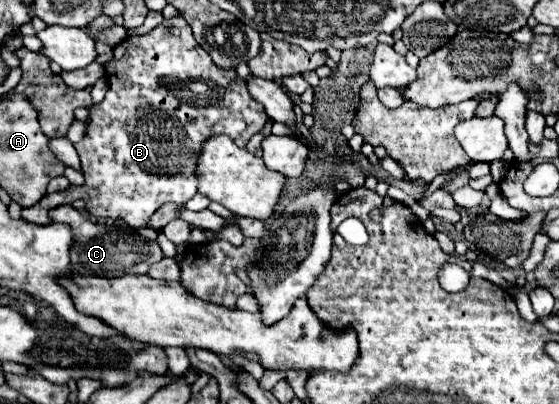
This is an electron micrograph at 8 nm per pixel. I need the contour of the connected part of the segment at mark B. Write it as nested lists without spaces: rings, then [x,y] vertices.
[[[173,17],[173,19],[165,19],[159,27],[155,27],[151,33],[147,35],[133,35],[133,37],[127,37],[123,39],[119,45],[115,45],[113,49],[113,59],[105,65],[105,71],[107,71],[107,81],[109,81],[109,91],[105,95],[105,99],[97,105],[93,105],[89,109],[89,133],[85,139],[81,139],[79,143],[75,143],[75,149],[79,153],[79,159],[81,159],[81,171],[83,171],[83,177],[85,177],[85,183],[83,185],[69,185],[65,191],[57,191],[57,193],[49,193],[45,195],[37,205],[29,207],[29,209],[23,209],[21,217],[25,221],[31,221],[31,223],[37,223],[37,225],[47,225],[51,223],[51,217],[49,217],[49,211],[61,203],[73,203],[77,199],[83,199],[89,207],[89,211],[95,215],[95,217],[113,217],[113,219],[125,219],[127,225],[135,227],[135,229],[145,229],[151,215],[165,203],[173,201],[173,203],[187,203],[193,195],[195,195],[195,189],[197,189],[197,161],[199,161],[199,155],[201,155],[201,143],[205,143],[209,139],[209,135],[229,135],[235,145],[239,147],[245,147],[247,141],[251,139],[253,133],[261,131],[265,121],[267,121],[267,115],[265,115],[265,109],[261,107],[261,103],[257,103],[249,91],[247,91],[247,83],[235,73],[235,69],[221,69],[217,67],[209,55],[197,45],[193,33],[191,33],[191,27],[185,23],[185,19],[181,17]]]

